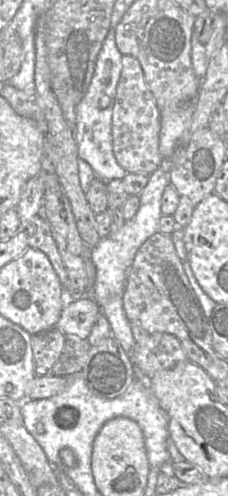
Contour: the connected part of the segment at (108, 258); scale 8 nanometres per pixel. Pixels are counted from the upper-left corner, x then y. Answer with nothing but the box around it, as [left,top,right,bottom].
[88,158,170,357]

